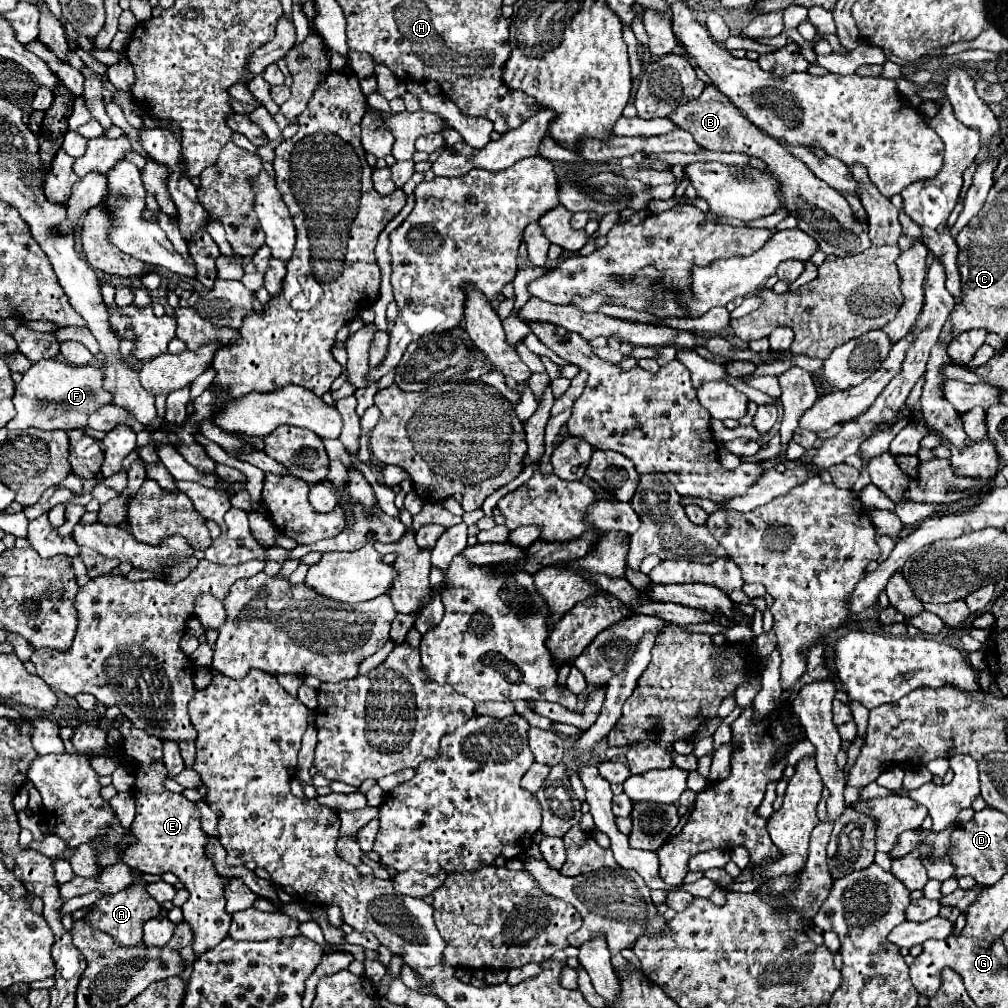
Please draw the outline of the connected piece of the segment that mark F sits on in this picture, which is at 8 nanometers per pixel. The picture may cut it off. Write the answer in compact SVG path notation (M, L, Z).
M48 358L32 364L32 368L22 376L22 380L16 384L14 394L14 406L16 406L16 418L12 418L6 428L8 430L26 430L30 426L42 428L42 430L74 430L74 428L86 428L90 414L94 414L98 408L112 402L112 394L104 390L104 376L98 366L70 366L64 364L58 358Z

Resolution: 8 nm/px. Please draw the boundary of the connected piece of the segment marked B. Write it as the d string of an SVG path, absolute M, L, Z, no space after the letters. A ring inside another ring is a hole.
M708 84L702 96L684 104L682 108L676 108L676 112L672 112L668 118L674 120L682 130L688 130L706 150L742 152L750 158L764 160L768 170L780 182L786 210L798 218L798 228L810 234L822 252L834 256L850 256L860 254L870 246L868 228L856 220L846 198L832 186L824 184L824 180L816 180L816 176L808 172L808 166L800 164L800 160L796 160L796 156L792 156L792 152L788 152L778 140L766 132L760 132L760 128L756 128L756 124L752 124L714 84Z

